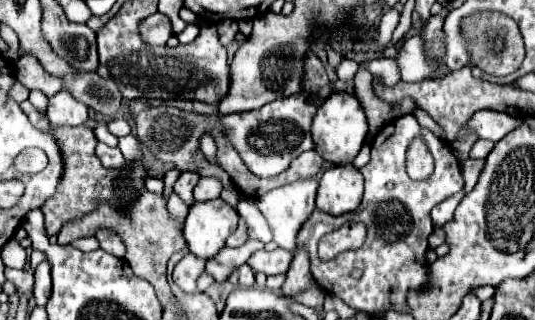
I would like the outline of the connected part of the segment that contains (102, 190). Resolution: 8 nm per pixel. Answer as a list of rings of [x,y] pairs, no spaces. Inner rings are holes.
[[[23,101],[21,107],[33,127],[42,131],[50,131],[55,139],[59,139],[61,149],[65,153],[65,175],[61,179],[61,187],[59,187],[57,195],[53,195],[53,199],[47,199],[47,203],[41,207],[41,211],[45,215],[47,237],[57,235],[61,225],[65,225],[69,219],[75,219],[75,217],[81,217],[81,215],[93,211],[97,207],[97,203],[101,203],[101,201],[111,201],[115,207],[125,207],[129,201],[135,199],[137,189],[143,185],[143,179],[145,179],[143,167],[147,163],[125,165],[125,171],[117,171],[117,175],[113,175],[113,171],[105,171],[105,167],[101,167],[101,163],[95,155],[98,141],[93,130],[83,125],[51,129],[47,117],[37,111],[29,101]],[[61,137],[67,137],[67,139],[61,139]]]

